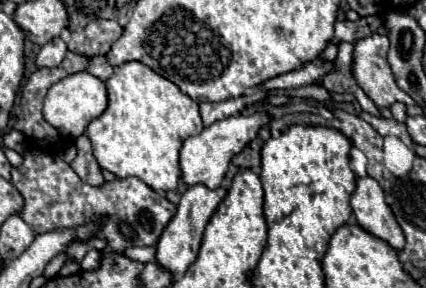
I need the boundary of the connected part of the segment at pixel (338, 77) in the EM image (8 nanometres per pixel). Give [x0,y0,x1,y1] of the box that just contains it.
[323,43,383,117]

